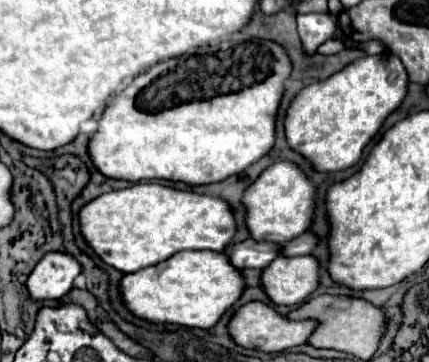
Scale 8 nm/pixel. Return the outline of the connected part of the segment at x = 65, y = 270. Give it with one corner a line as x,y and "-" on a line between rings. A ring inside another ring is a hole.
68,251
46,253
28,277
32,299
60,299
72,289
72,281
82,273
82,263

